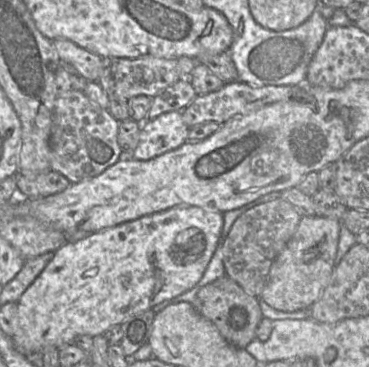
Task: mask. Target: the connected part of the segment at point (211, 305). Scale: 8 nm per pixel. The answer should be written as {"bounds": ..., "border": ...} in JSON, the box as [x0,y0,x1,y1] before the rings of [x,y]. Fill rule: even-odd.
{"bounds":[193,275,263,349],"border":[[[225,275],[201,288],[193,306],[217,327],[229,343],[245,349],[256,338],[257,327],[263,318],[259,299],[248,294],[238,283]]]}

